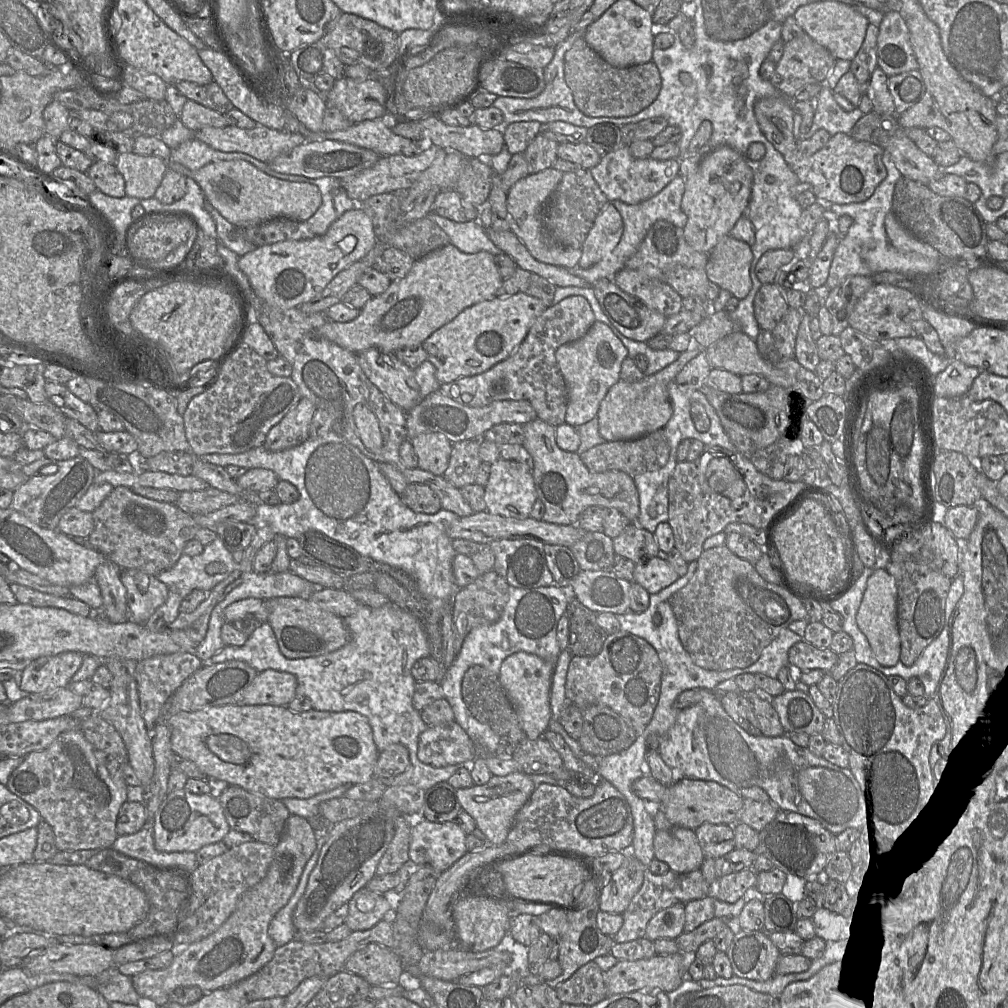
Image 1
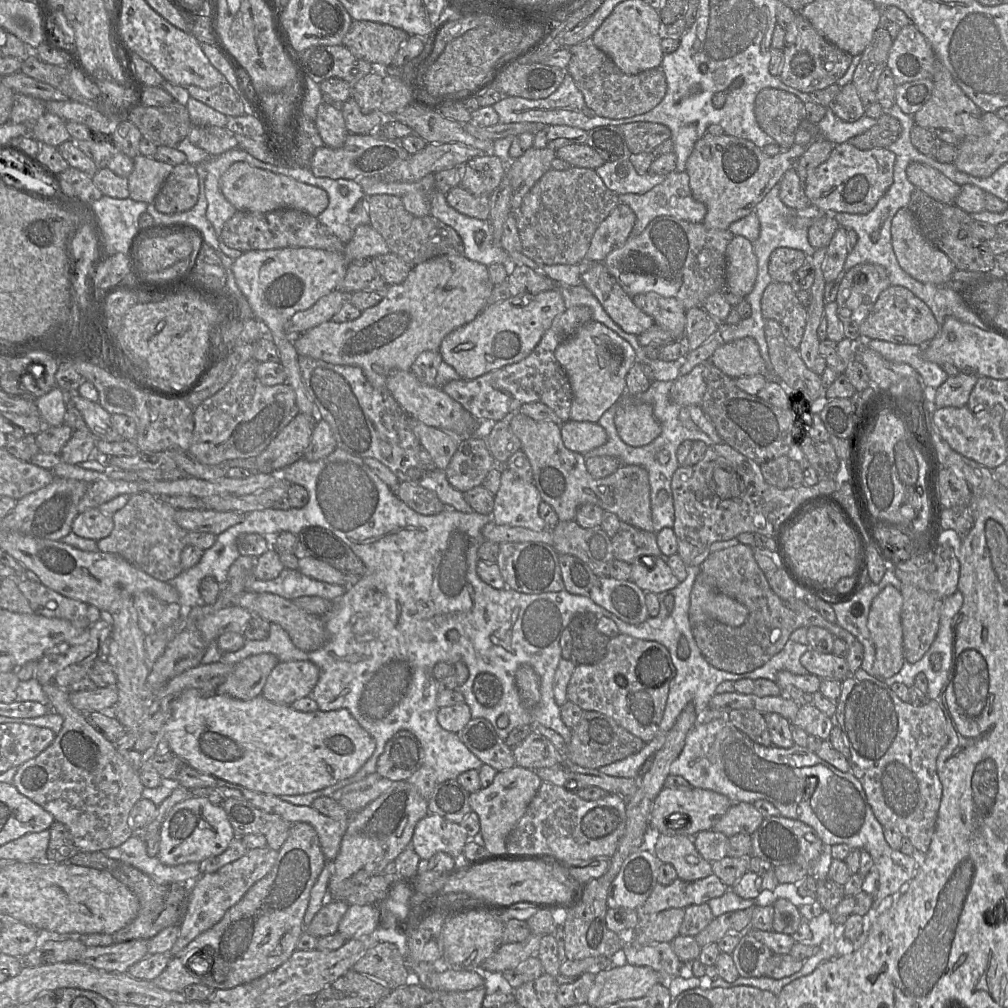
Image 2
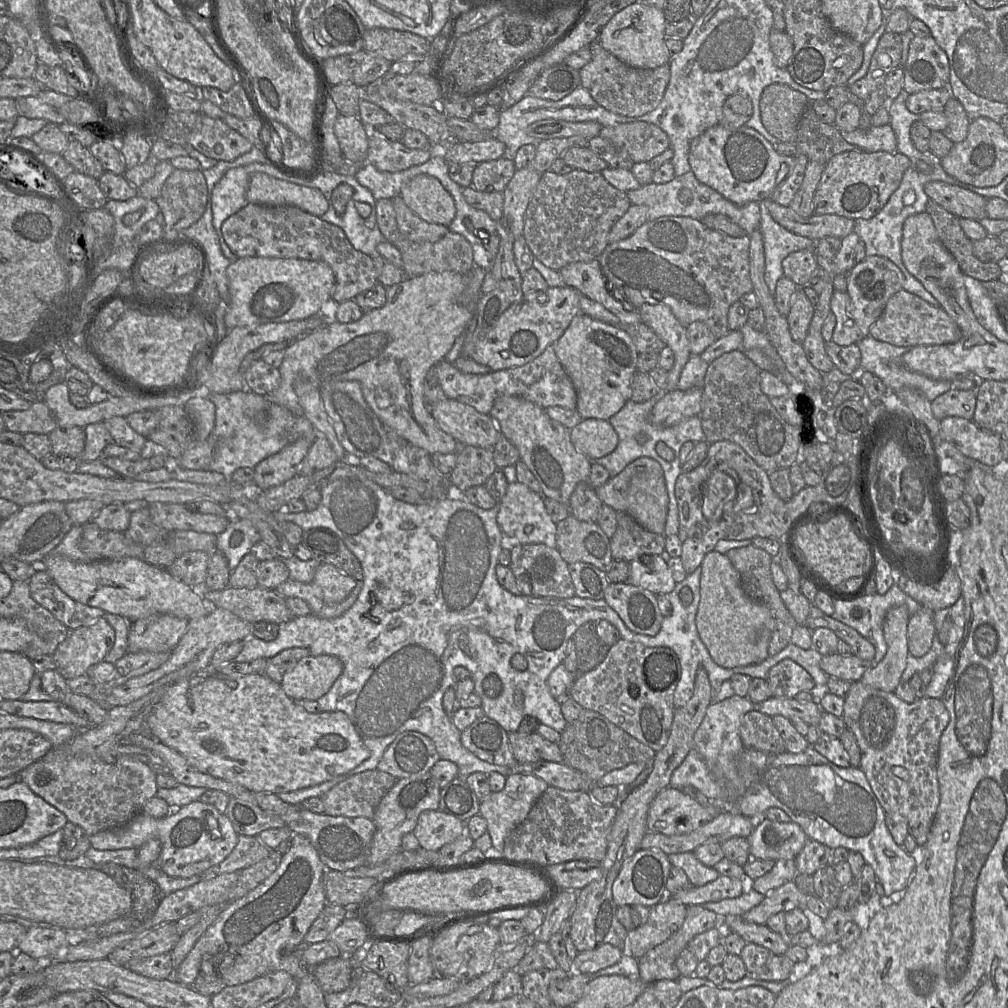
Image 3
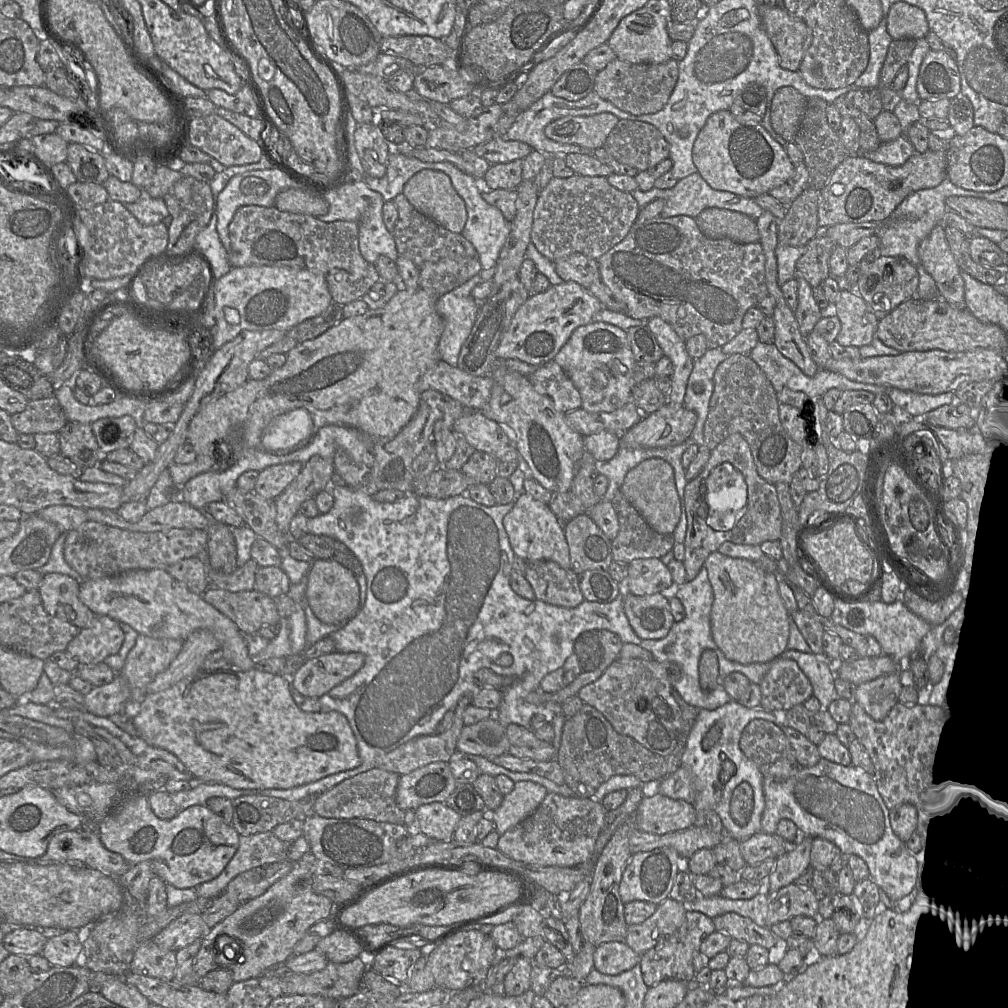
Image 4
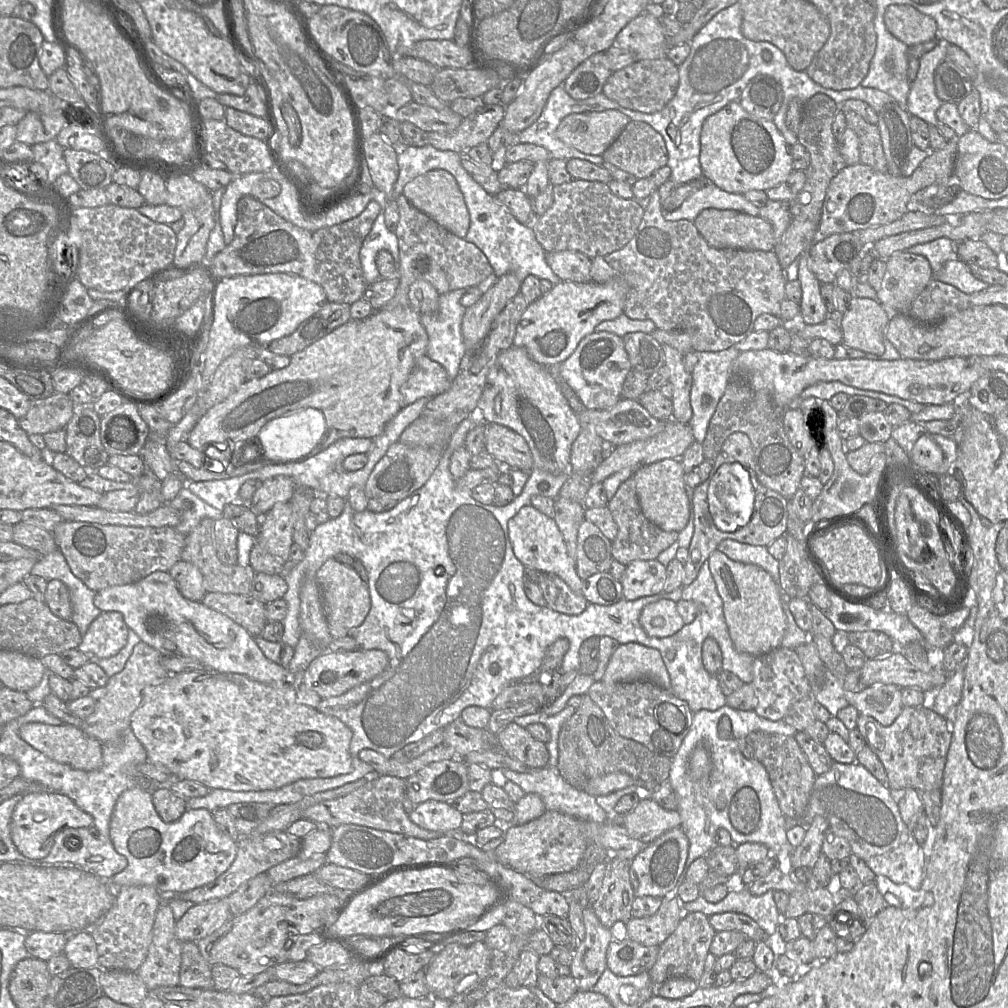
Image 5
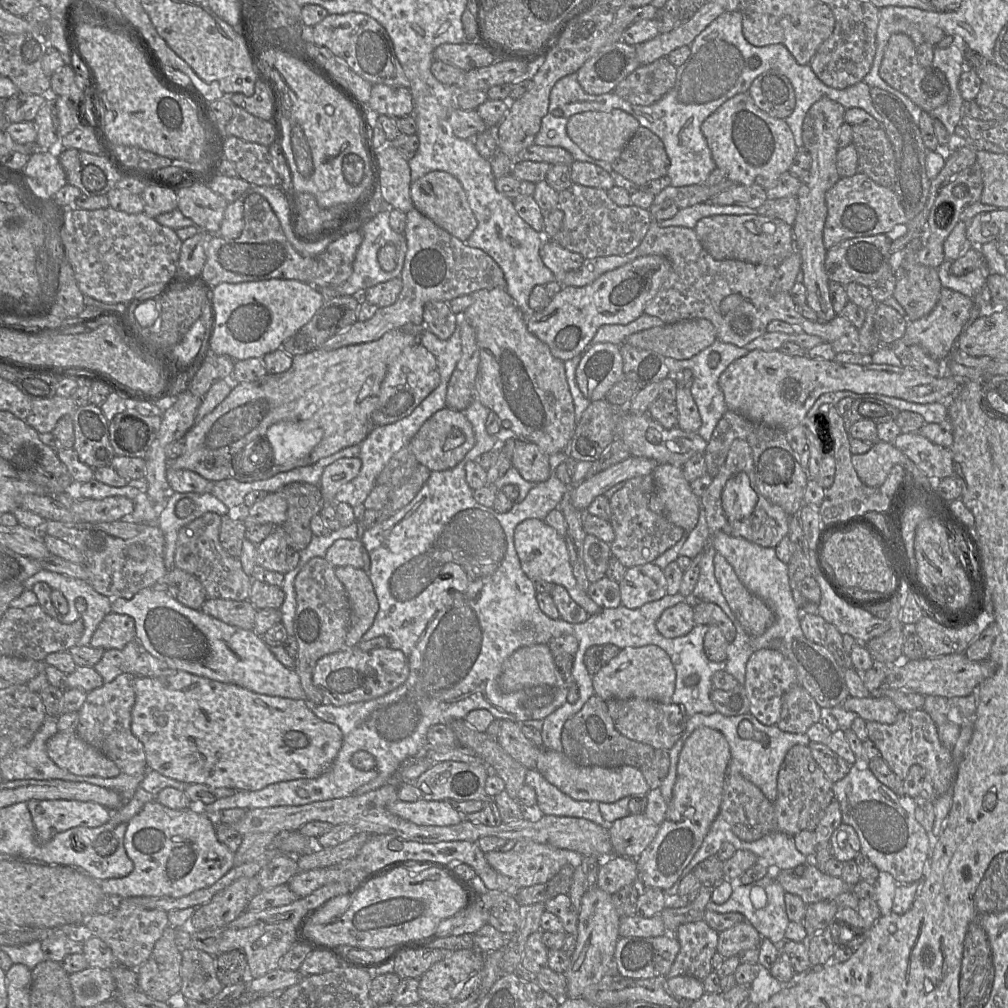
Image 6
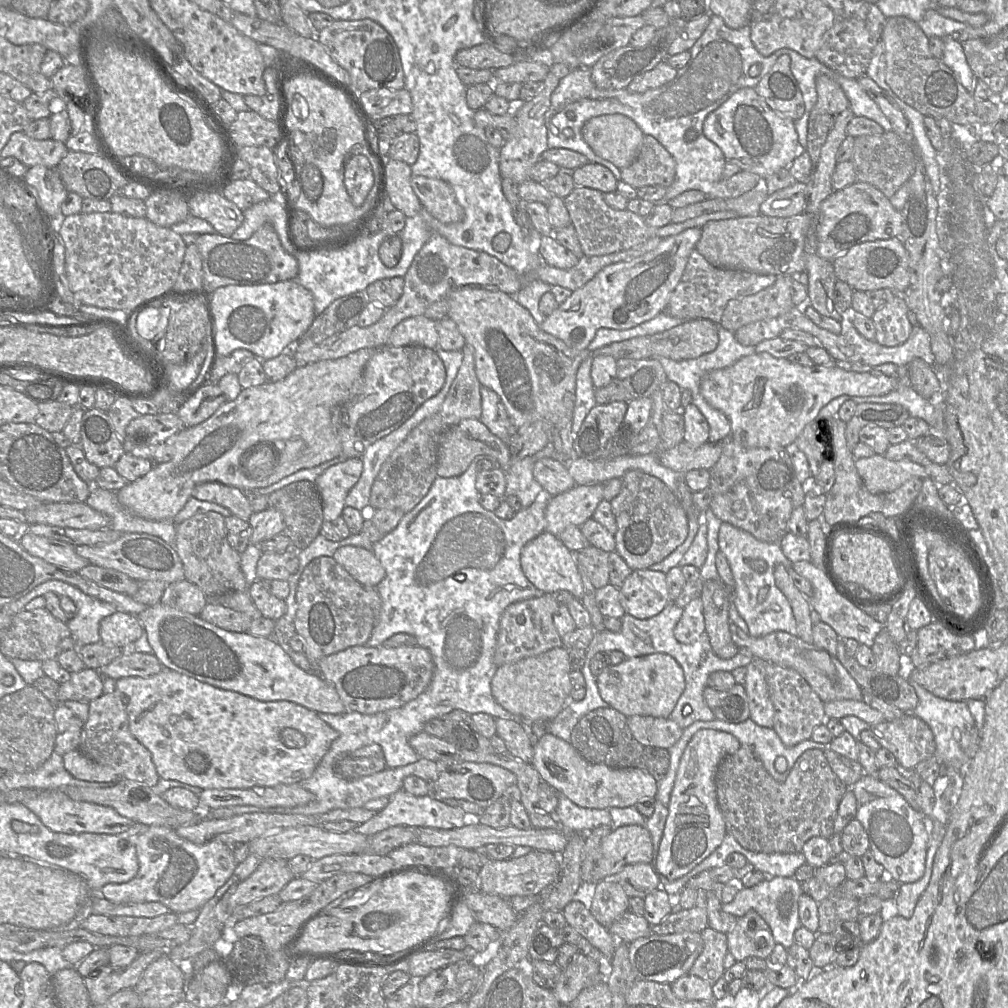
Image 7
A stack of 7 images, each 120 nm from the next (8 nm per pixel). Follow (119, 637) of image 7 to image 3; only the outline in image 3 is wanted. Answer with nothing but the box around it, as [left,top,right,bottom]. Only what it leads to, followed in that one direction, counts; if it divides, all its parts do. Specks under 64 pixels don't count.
[52,617,115,680]

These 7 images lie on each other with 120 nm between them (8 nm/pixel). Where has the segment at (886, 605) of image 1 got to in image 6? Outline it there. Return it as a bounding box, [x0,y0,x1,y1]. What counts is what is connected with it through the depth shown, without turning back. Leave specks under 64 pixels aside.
[841,696,900,724]

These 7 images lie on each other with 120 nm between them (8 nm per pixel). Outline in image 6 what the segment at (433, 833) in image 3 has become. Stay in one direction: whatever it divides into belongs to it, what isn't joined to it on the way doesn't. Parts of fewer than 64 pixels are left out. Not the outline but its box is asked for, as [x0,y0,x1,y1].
[390,798,465,826]

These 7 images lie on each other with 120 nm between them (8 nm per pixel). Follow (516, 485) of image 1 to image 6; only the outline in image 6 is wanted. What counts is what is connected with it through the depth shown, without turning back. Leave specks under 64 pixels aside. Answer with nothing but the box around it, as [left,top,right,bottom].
[514,518,601,616]

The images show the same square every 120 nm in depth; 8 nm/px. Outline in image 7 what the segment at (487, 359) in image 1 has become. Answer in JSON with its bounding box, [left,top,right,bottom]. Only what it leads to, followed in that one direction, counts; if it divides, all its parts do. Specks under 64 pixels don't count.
[539,227,701,350]

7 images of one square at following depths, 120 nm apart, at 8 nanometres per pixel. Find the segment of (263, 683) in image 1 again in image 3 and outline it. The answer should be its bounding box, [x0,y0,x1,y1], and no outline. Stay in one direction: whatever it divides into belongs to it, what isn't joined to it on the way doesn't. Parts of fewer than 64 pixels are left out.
[279,655,343,701]

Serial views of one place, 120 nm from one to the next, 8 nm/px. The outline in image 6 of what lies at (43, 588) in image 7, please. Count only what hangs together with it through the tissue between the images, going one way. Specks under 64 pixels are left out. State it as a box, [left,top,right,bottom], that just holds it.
[24,569,112,645]

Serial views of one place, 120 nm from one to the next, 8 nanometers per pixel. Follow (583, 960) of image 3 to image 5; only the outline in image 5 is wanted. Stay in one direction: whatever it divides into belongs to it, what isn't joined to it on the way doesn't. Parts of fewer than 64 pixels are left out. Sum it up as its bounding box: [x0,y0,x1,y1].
[607,939,659,977]

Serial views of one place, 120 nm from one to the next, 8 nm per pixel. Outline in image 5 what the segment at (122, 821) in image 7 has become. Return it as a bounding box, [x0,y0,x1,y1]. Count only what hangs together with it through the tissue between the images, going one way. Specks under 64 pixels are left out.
[11,791,93,860]

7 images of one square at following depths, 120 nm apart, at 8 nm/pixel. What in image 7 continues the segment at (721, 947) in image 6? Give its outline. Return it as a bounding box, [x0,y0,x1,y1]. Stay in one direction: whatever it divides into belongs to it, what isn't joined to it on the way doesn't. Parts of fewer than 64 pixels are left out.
[726,910,776,961]

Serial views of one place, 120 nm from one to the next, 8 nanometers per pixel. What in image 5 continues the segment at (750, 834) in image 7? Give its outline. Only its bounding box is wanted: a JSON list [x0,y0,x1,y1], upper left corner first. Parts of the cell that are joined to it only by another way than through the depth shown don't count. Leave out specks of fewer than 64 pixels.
[737,730,817,824]

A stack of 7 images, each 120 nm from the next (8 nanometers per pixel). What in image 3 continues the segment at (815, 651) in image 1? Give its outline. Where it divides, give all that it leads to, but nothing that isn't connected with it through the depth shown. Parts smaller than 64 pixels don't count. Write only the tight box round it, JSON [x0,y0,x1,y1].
[820,653,872,682]

